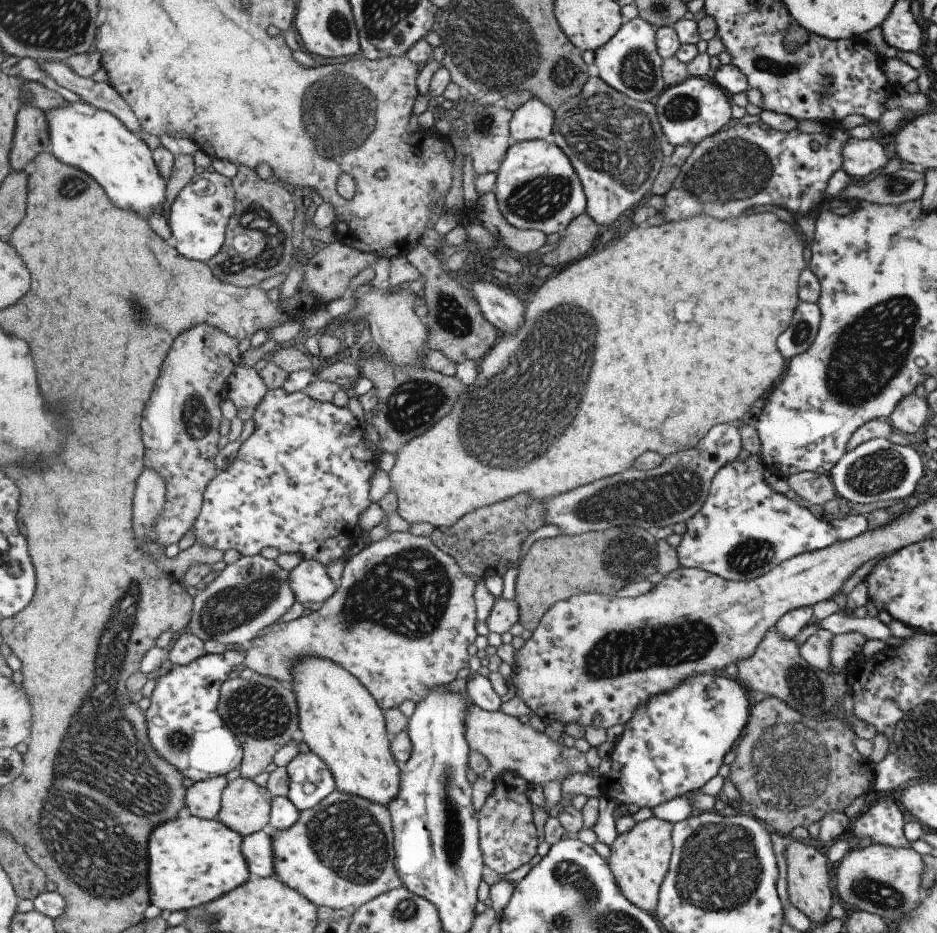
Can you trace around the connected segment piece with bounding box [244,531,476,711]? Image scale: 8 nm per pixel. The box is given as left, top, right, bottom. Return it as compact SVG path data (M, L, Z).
M397 532L390 534L385 539L371 543L369 546L362 549L361 552L353 555L347 564L344 565L343 578L341 586L335 591L335 594L328 598L318 611L313 611L310 615L300 616L294 621L288 623L281 622L280 624L273 624L271 632L261 638L256 638L246 647L246 662L244 663L248 668L253 671L270 676L274 679L279 679L287 685L292 684L292 672L294 662L298 661L301 657L310 657L311 655L321 655L325 658L333 659L351 674L358 676L360 681L371 691L371 694L378 700L379 706L385 710L397 709L405 700L412 700L415 704L420 703L431 692L431 689L438 689L444 685L449 684L455 680L457 672L467 668L467 648L469 644L475 640L475 631L473 630L473 622L475 622L475 604L473 604L473 581L467 578L454 558L447 555L434 545L431 537L414 536L410 533Z

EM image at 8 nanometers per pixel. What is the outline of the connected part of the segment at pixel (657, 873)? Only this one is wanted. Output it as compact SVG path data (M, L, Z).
M656 816L636 822L631 830L621 833L608 846L610 855L607 859L609 870L619 887L621 894L638 909L653 915L658 899L658 890L668 869L672 851L672 824Z

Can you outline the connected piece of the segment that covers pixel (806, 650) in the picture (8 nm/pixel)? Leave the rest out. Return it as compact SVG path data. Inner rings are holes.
M818 629L799 645L798 651L801 658L809 666L827 671L833 669L830 659L831 632L825 629Z

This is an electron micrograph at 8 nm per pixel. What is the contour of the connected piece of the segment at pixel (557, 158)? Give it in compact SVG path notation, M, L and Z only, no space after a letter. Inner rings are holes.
M550 139L513 142L507 147L503 160L496 170L493 193L504 222L518 229L539 230L546 235L551 232L563 234L566 226L583 213L586 207L586 198L578 176L563 151Z

